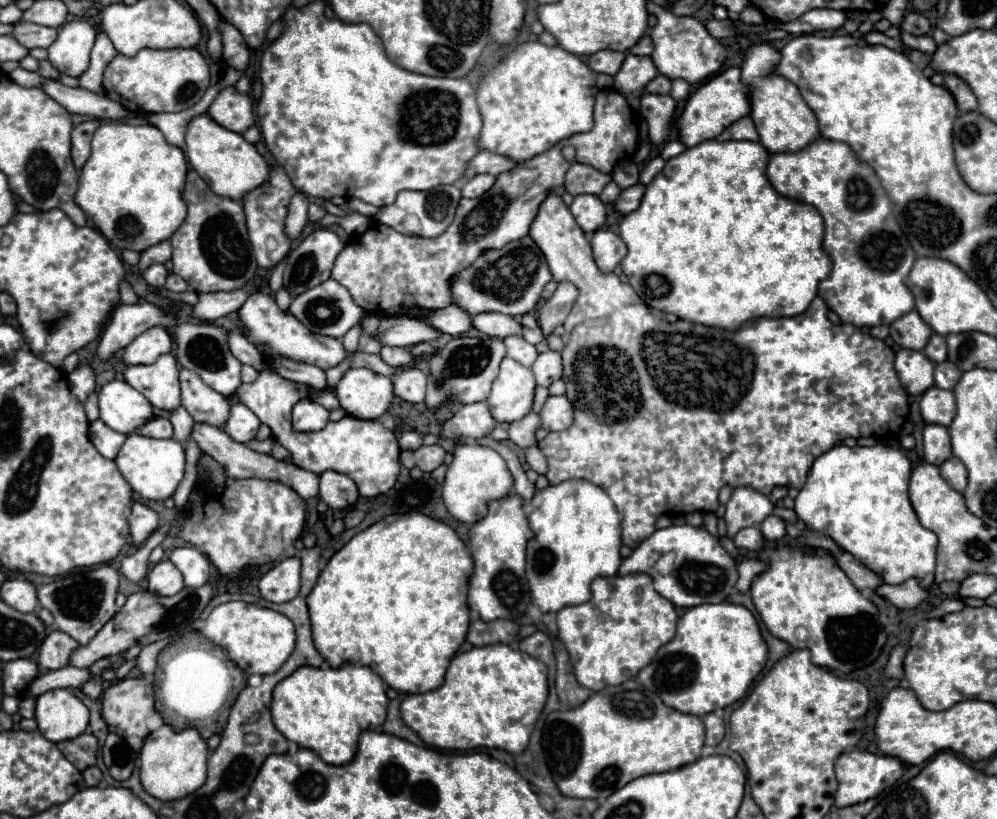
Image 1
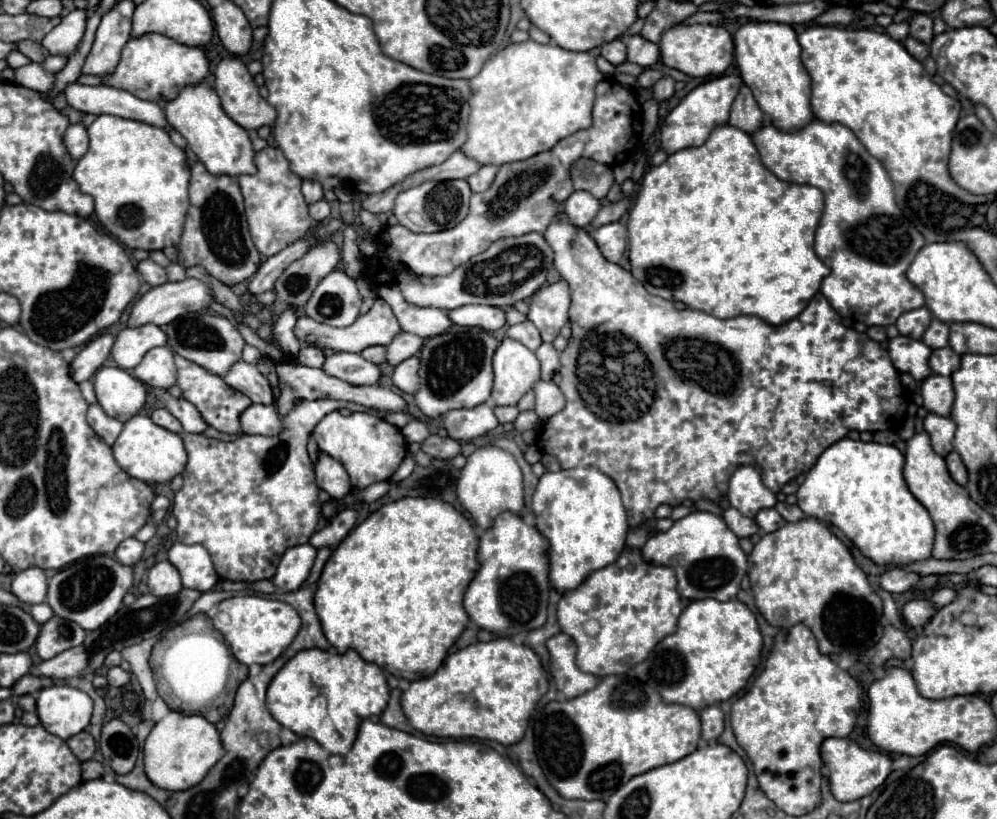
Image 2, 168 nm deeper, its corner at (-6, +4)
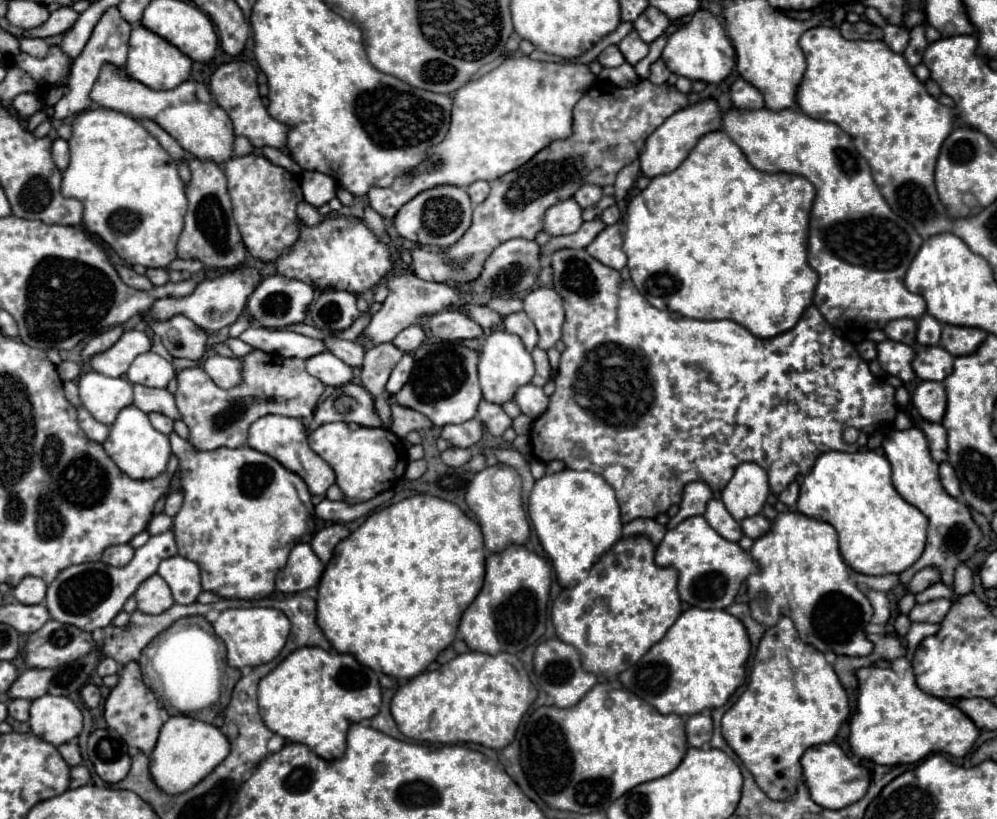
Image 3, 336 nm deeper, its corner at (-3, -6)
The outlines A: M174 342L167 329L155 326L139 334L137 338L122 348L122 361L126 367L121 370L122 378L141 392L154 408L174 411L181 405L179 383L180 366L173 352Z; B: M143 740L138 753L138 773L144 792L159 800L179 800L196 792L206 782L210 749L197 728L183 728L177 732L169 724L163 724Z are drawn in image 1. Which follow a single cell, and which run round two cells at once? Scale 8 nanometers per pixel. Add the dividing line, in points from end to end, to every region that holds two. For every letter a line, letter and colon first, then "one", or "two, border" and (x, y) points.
A: two, border (172, 352), (162, 353), (151, 363), (126, 365)
B: one

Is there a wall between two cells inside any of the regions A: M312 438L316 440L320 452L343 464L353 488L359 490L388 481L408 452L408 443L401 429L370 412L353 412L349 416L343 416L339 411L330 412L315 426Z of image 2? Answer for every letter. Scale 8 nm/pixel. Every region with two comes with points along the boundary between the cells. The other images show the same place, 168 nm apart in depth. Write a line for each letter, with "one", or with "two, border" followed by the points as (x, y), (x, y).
A: one

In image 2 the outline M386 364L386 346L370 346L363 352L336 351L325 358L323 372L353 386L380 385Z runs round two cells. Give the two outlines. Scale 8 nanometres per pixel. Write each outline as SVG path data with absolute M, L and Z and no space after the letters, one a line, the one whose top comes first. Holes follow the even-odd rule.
M384 345L370 346L370 348L365 348L360 353L369 362L374 362L380 366L385 366L386 364L386 346Z
M336 351L325 358L323 372L353 386L380 385L383 366L365 360L361 353Z

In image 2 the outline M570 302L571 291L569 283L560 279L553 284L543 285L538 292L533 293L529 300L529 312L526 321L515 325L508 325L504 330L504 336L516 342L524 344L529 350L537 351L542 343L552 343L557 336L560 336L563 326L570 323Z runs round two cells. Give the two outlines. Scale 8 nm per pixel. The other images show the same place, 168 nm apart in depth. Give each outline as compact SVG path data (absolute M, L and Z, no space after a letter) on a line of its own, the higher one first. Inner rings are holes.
M560 279L543 285L529 300L527 319L538 328L542 343L552 343L560 336L563 326L570 323L571 291L569 283Z
M529 319L519 324L508 325L504 330L504 336L524 344L525 347L532 351L537 351L542 344L538 328Z

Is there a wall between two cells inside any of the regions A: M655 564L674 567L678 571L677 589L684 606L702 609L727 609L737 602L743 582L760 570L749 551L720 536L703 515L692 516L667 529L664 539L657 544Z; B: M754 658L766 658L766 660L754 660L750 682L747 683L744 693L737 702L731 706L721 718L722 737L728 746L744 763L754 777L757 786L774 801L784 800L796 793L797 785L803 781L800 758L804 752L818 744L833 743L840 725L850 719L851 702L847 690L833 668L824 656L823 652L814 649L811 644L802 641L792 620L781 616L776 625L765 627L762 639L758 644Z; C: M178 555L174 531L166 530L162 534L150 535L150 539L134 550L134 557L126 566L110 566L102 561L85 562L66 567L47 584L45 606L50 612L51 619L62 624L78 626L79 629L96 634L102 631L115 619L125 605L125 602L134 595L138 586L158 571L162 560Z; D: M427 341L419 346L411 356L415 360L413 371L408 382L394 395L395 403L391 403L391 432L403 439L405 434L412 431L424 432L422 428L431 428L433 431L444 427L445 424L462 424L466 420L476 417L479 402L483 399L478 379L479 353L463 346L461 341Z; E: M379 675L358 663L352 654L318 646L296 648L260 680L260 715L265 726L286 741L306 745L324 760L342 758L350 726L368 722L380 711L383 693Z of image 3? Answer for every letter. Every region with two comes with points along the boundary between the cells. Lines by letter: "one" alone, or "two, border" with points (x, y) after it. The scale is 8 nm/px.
A: one
B: one
C: one
D: two, border (395, 403), (397, 402), (423, 413), (436, 428)
E: one

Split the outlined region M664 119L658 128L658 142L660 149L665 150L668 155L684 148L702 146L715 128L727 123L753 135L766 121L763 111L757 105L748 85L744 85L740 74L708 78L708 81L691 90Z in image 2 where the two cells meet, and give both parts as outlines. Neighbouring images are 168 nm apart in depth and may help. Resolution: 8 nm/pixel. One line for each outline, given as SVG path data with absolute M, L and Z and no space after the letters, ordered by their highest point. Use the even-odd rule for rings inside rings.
M724 74L708 78L708 81L691 90L671 112L668 112L664 122L659 126L660 149L671 155L684 148L705 144L715 128L728 123L731 107L742 85L744 83L740 74Z
M742 85L731 107L728 124L753 135L762 128L765 121L763 111L757 105L750 88L748 85Z

